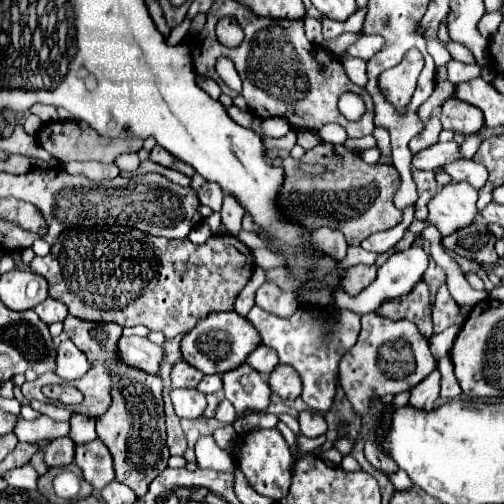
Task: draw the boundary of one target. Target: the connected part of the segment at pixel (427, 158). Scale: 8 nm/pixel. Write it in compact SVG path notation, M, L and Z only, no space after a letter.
M448 141L448 143L434 143L432 147L420 151L414 155L412 159L412 167L414 169L422 169L422 171L434 171L440 165L452 163L460 157L458 151L458 143L456 141Z

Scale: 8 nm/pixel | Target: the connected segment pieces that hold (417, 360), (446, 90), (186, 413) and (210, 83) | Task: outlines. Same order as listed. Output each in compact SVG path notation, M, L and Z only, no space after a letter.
M378 313L362 315L362 331L356 345L344 353L340 361L340 383L354 411L364 415L370 397L410 391L436 367L428 341L420 335L412 321L388 321Z
M450 81L436 83L436 89L434 89L434 93L430 95L430 99L428 99L424 105L420 105L420 111L418 111L420 121L428 121L428 119L442 107L442 103L444 103L446 99L450 99L452 95L454 95L454 87L452 87Z
M172 389L170 397L180 419L200 419L206 409L206 397L196 389Z
M198 75L198 85L212 97L212 99L218 99L220 97L220 87L218 87L218 83L214 81L214 79L210 79L210 77L202 77L202 75Z

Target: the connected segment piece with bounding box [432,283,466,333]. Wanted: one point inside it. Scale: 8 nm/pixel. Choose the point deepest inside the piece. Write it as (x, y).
(445, 311)

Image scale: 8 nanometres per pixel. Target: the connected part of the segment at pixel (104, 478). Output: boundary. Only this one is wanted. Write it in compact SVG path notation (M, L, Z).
M100 439L86 445L76 445L74 463L82 469L82 477L98 491L114 479L112 455Z

